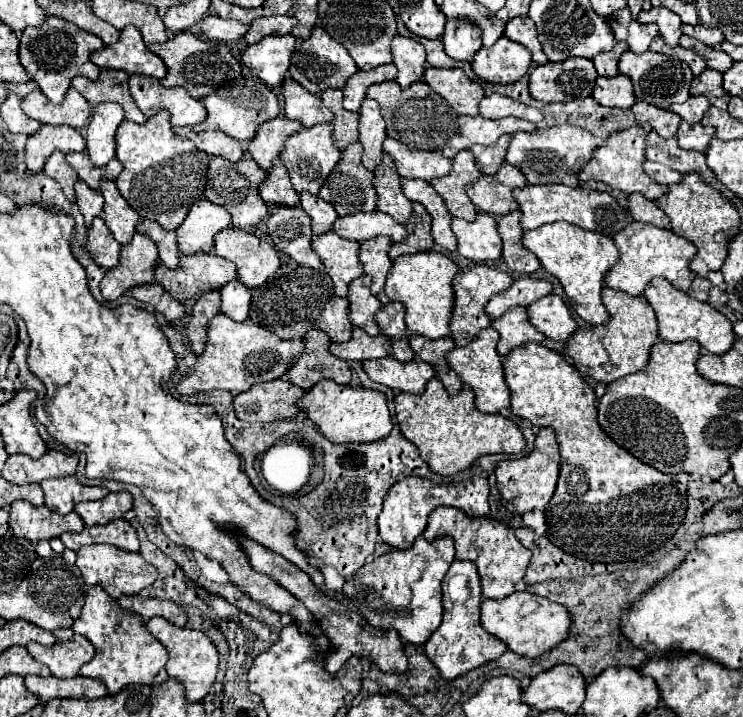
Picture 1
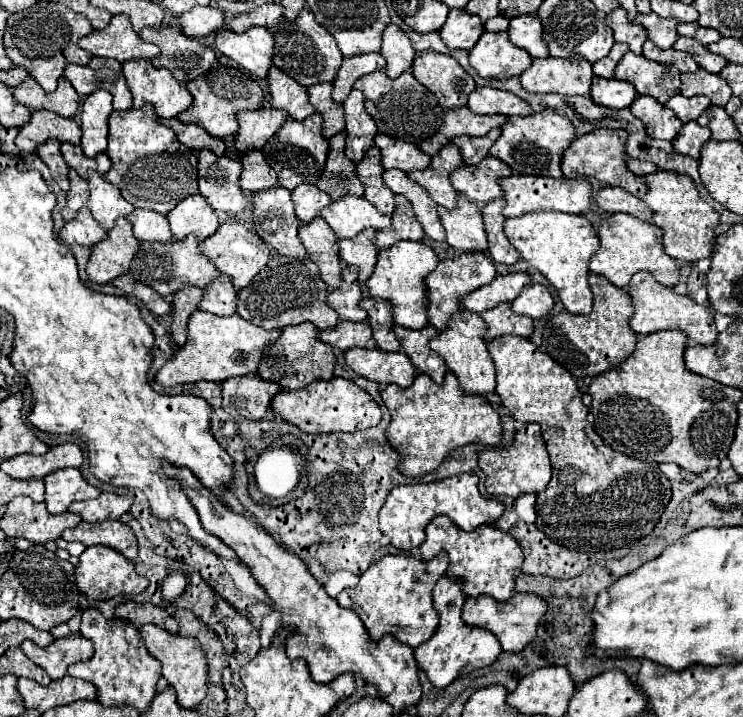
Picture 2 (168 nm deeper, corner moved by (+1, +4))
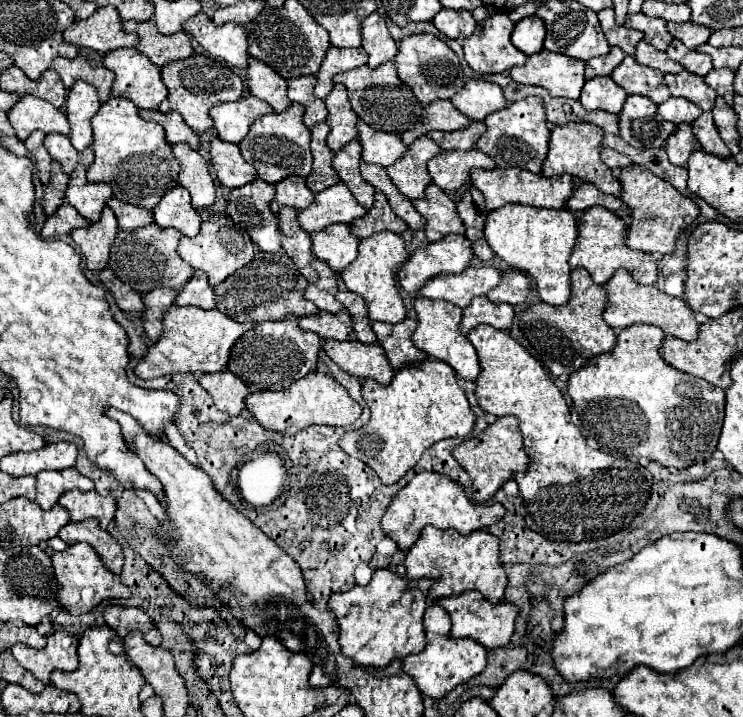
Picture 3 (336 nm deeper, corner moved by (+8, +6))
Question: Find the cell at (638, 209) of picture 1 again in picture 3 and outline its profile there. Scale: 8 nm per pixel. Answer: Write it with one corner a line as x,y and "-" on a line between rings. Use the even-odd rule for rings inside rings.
580,184
578,188
574,188
572,196
566,202
566,208
576,210
576,212
586,210
590,206
604,206
604,208
616,212
616,216
620,216
622,220
628,220
628,216
632,214
632,212
628,212
628,206
624,202
620,202
614,196
602,194
598,188
594,188
594,184

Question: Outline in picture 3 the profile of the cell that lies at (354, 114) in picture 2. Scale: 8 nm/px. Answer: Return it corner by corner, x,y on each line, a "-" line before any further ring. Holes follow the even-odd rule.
334,84
330,94
324,98
324,102
328,108
326,124
330,126
330,134
326,138
326,144
332,152
338,152
346,144
346,140
356,138
358,116
350,108
344,84

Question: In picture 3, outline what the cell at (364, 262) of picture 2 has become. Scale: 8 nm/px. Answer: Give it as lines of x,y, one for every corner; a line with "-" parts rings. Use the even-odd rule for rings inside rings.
332,224
320,232
312,232
312,254
324,260
332,270
344,270
354,258
360,240
348,232
348,224

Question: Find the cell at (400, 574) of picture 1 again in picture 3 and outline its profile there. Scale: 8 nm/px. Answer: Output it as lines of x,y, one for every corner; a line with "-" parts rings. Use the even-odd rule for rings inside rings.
382,568
376,570
370,584
354,586
348,592
332,594
328,610
334,612
340,630
340,650
352,664
362,668
386,668
396,658
418,654
426,646
422,616
428,606
432,580
406,580

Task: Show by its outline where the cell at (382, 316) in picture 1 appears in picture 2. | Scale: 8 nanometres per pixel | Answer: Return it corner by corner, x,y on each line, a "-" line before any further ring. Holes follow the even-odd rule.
365,298
365,300
361,300
361,306
369,314
367,322
373,328
373,338
375,338
377,346
385,352
399,352
401,344
393,332
395,322
393,322
391,302
387,302
383,298

